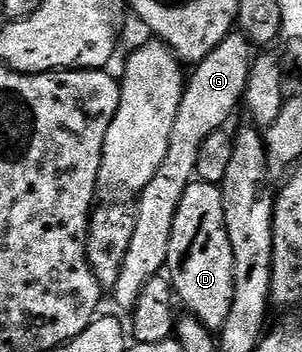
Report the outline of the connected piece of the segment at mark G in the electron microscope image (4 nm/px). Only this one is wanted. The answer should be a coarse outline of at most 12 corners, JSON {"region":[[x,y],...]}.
{"region":[[235,30],[185,81],[156,178],[137,193],[115,302],[165,267],[176,206],[208,134],[243,103],[252,45]]}

